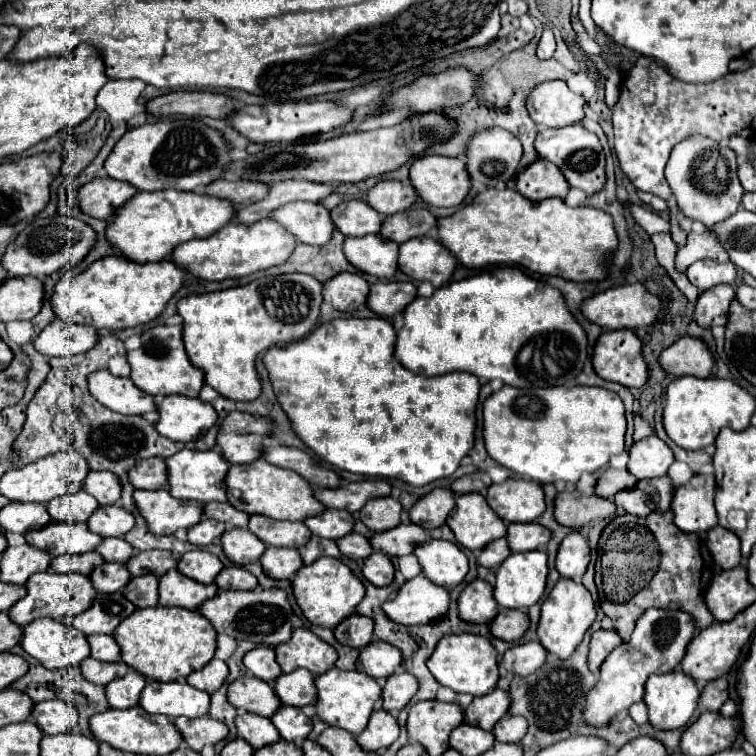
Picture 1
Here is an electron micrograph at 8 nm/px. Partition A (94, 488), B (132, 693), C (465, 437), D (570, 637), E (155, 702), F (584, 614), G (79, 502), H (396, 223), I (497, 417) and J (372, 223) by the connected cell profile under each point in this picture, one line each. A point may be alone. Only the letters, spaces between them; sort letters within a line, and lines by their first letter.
A
B
C
D F
E
G
H
I
J

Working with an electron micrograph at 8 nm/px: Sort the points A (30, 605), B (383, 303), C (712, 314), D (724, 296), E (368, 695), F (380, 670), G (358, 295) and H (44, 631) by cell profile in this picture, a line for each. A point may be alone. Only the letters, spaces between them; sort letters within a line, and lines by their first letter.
A
B
C D
E
F
G
H

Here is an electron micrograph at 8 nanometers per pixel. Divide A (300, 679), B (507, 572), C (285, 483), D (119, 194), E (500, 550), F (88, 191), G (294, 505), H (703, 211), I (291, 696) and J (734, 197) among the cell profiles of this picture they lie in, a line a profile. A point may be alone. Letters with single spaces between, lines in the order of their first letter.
A I
B
C G
D F
E
H J

